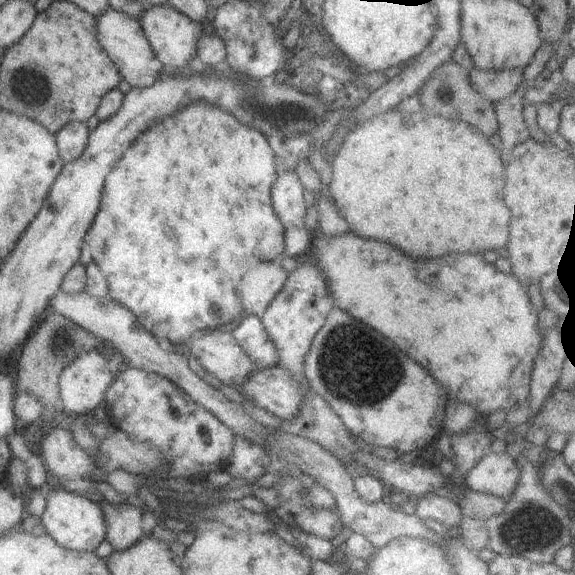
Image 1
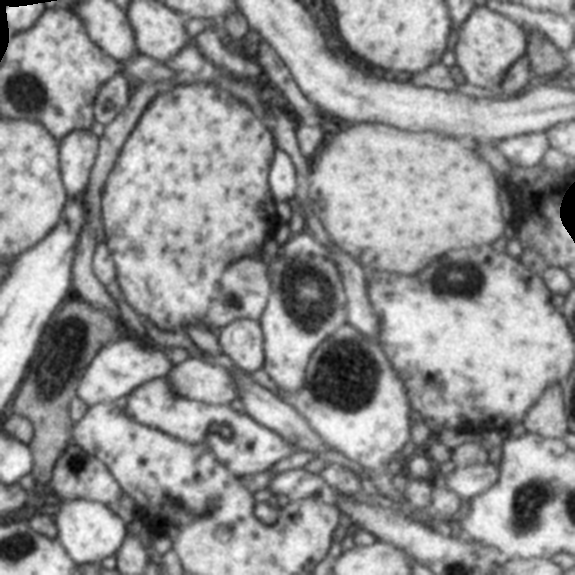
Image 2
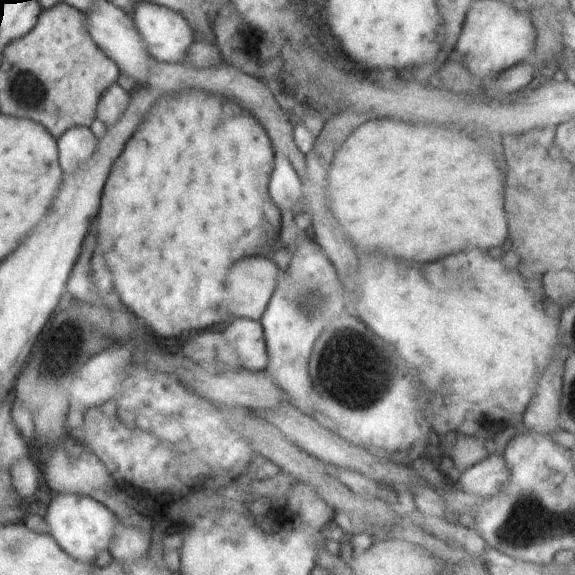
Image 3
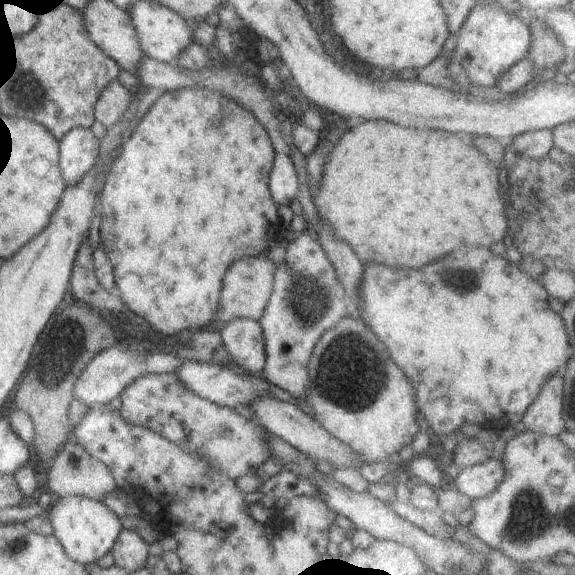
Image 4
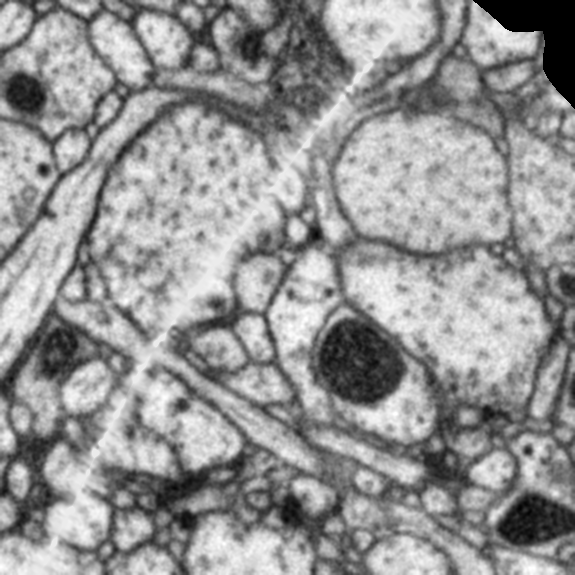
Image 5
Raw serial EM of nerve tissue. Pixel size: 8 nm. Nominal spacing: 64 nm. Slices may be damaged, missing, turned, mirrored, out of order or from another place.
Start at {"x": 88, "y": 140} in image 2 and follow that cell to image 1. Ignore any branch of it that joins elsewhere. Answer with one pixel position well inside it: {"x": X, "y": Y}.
{"x": 72, "y": 140}

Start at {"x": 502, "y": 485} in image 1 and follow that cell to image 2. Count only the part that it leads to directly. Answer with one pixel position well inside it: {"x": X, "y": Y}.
{"x": 469, "y": 482}

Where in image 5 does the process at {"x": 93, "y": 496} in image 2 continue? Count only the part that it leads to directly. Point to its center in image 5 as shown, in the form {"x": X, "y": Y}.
{"x": 66, "y": 470}

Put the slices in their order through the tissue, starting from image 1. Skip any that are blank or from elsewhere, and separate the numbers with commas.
1, 5, 3, 4, 2

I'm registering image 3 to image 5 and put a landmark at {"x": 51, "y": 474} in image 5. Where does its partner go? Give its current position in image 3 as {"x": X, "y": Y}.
{"x": 54, "y": 468}

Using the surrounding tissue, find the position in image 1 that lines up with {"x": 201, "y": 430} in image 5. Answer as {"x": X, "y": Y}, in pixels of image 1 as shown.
{"x": 198, "y": 435}

